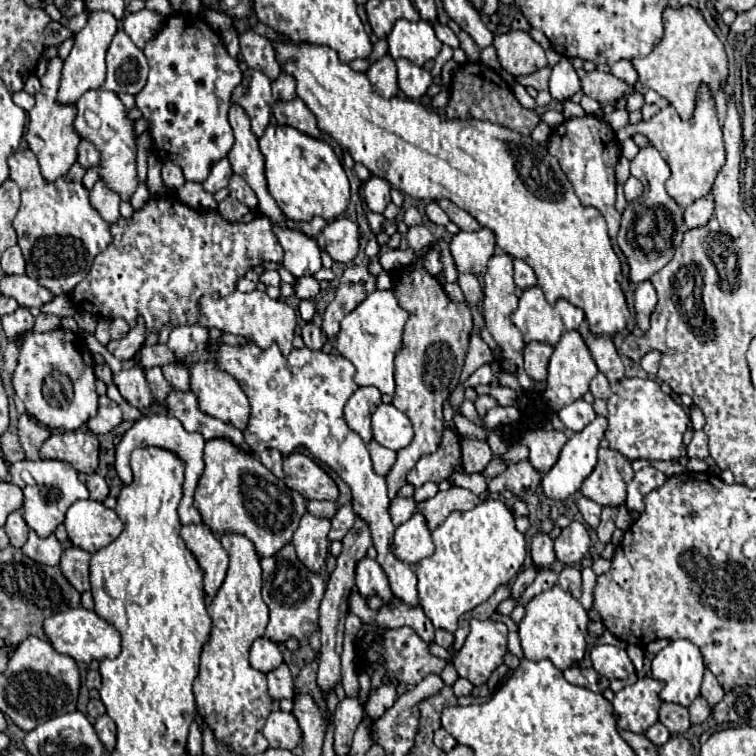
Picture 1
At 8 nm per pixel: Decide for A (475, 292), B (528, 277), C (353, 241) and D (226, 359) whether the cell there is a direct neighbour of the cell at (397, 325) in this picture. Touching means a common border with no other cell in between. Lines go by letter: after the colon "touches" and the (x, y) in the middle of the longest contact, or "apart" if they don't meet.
A: apart
B: apart
C: apart
D: touches (353, 365)

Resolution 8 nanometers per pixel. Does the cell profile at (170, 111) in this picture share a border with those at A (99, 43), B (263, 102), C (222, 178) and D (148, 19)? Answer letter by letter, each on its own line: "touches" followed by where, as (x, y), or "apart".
A: apart
B: touches (235, 87)
C: touches (211, 168)
D: touches (156, 33)

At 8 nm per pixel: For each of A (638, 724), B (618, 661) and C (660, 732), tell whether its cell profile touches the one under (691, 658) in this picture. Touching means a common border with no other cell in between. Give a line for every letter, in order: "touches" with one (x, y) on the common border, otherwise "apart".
A: touches (661, 688)
B: apart
C: apart

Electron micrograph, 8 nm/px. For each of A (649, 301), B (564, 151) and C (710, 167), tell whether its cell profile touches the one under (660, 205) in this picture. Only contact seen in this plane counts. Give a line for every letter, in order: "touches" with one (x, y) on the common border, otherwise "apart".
A: touches (641, 281)
B: touches (619, 226)
C: touches (668, 177)

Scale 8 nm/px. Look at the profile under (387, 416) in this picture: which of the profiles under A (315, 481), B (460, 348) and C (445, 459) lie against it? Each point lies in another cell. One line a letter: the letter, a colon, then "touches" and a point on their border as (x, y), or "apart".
A: apart
B: touches (409, 421)
C: apart

